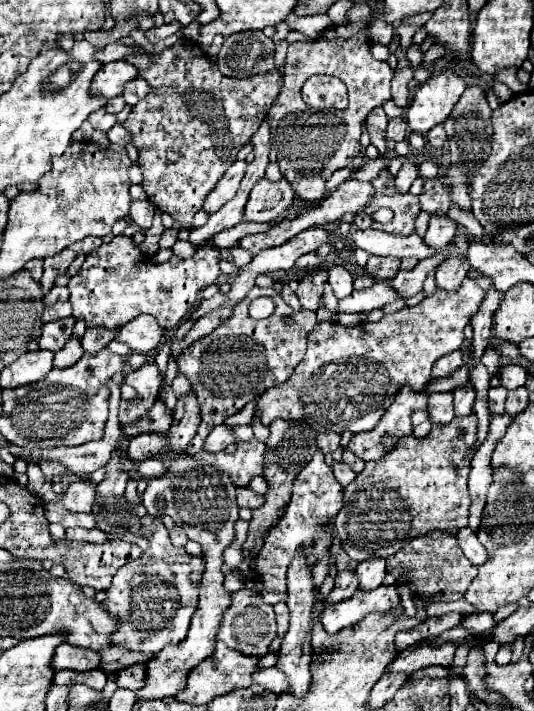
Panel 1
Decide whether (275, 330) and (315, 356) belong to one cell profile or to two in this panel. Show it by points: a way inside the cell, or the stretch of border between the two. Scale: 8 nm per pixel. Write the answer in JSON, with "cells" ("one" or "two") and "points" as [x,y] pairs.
{"cells":"two","points":[[258,398],[264,395],[266,391],[288,382],[288,379],[295,371],[296,365],[302,361],[306,354],[308,333],[312,331],[318,322]]}

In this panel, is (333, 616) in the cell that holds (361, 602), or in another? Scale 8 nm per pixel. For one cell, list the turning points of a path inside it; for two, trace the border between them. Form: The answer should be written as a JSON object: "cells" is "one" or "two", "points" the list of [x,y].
{"cells":"one","points":[[346,614]]}

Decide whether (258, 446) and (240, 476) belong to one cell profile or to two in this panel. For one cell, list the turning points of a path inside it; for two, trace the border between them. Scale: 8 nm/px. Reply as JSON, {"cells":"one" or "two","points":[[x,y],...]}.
{"cells":"one","points":[[248,462]]}

